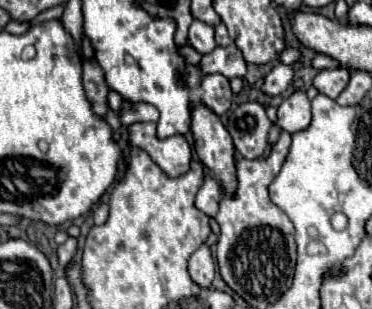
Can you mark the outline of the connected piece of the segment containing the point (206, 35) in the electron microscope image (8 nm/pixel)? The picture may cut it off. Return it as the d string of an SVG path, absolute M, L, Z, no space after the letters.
M193 20L189 28L189 44L199 52L199 54L209 54L217 44L213 38L213 28L201 20Z

